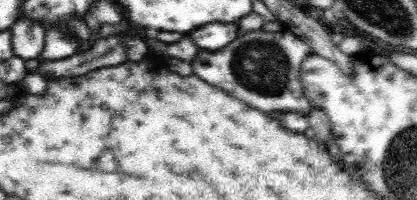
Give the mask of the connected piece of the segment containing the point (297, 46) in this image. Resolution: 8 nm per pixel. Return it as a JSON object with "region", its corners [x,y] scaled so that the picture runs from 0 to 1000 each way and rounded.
{"region":[[[614,145],[576,165],[571,195],[561,195],[528,255],[480,245],[456,325],[484,405],[547,455],[547,475],[561,475],[566,495],[604,525],[619,555],[710,555],[739,585],[748,525],[729,475],[734,445],[719,405],[719,325],[748,265],[753,255],[724,195],[691,165],[686,145],[671,165]]]}

